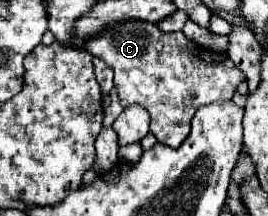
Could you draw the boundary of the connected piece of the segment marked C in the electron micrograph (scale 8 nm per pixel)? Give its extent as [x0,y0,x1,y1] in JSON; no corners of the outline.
[82,22,246,148]

